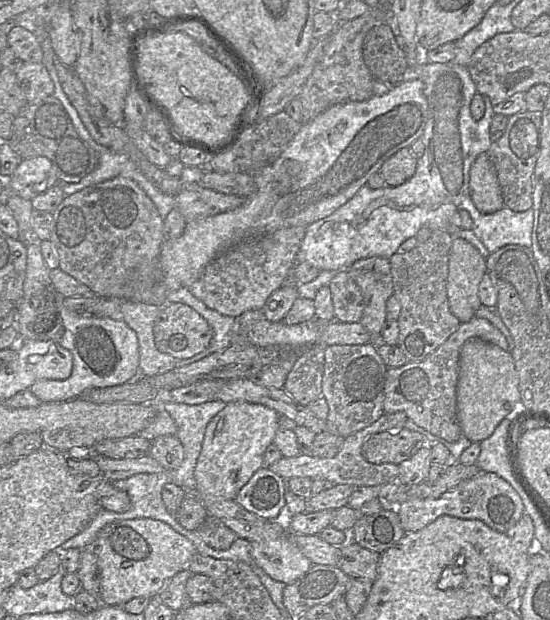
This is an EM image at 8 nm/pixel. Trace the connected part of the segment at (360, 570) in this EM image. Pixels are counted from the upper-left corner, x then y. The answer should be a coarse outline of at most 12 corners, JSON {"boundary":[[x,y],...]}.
{"boundary":[[350,540],[337,567],[351,578],[376,578],[380,554]]}

